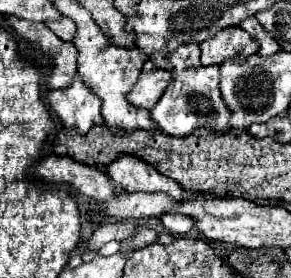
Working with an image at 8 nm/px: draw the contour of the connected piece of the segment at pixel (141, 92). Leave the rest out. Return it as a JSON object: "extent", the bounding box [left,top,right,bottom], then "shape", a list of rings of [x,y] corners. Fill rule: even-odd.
{"extent":[126,60,172,110],"shape":[[[146,60],[138,76],[138,82],[130,90],[130,96],[126,98],[130,104],[136,104],[136,108],[150,110],[160,100],[160,94],[162,90],[166,90],[170,80],[172,80],[172,74],[168,70],[156,68],[152,66],[152,60]]]}

